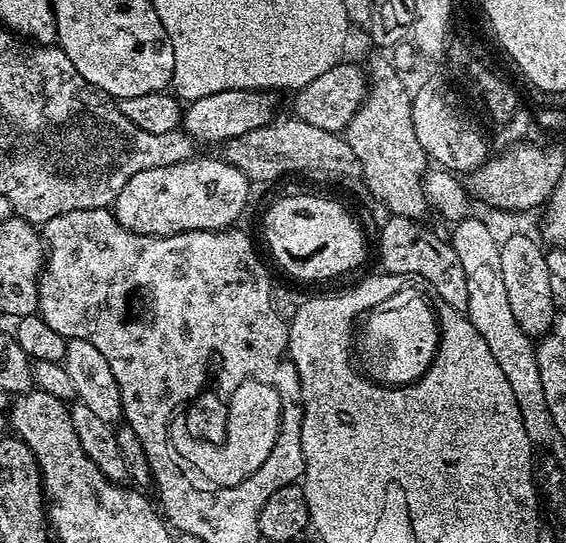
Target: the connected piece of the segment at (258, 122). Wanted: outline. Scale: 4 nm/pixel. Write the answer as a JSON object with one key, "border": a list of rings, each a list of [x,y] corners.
{"border":[[[220,90],[220,94],[208,94],[208,98],[196,98],[185,105],[182,114],[181,131],[194,139],[199,145],[215,144],[221,146],[227,140],[246,136],[248,130],[260,130],[275,123],[274,111],[278,100],[273,91],[255,90]]]}

